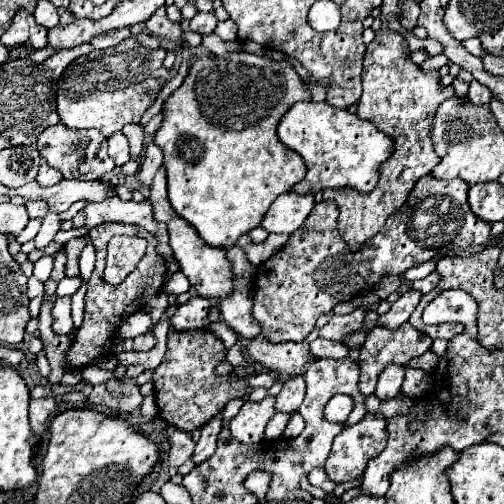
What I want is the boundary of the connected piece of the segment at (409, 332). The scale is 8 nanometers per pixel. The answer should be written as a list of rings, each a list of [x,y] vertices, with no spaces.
[[[403,324],[403,326],[397,328],[397,330],[381,328],[381,326],[373,328],[373,330],[367,334],[367,340],[365,340],[365,344],[361,346],[361,354],[359,354],[359,358],[357,358],[357,362],[359,362],[359,366],[361,366],[359,390],[361,390],[365,396],[371,396],[373,390],[375,390],[375,384],[377,384],[377,376],[379,376],[379,372],[381,372],[385,366],[389,366],[389,364],[399,364],[399,360],[401,360],[401,366],[403,366],[403,364],[407,364],[409,360],[413,360],[413,358],[421,356],[423,352],[427,352],[427,350],[431,348],[431,344],[433,344],[433,340],[431,340],[427,334],[423,334],[423,332],[415,330],[415,328],[411,328],[411,324]]]

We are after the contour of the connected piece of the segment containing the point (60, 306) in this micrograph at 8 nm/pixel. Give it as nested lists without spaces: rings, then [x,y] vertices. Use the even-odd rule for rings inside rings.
[[[57,298],[53,308],[53,332],[55,334],[71,334],[71,298]]]

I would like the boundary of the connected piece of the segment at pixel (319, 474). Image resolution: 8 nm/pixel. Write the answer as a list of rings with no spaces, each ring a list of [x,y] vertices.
[[[313,468],[311,472],[309,472],[309,482],[313,484],[313,486],[319,486],[319,488],[323,488],[323,490],[327,490],[329,494],[333,494],[333,488],[337,486],[335,482],[331,482],[329,478],[327,478],[327,474],[325,474],[325,468]]]

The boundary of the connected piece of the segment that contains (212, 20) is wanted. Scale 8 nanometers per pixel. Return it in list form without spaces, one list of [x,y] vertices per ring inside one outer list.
[[[197,12],[191,18],[191,30],[199,32],[199,34],[211,34],[217,28],[217,16],[215,14],[207,14],[207,12]]]

